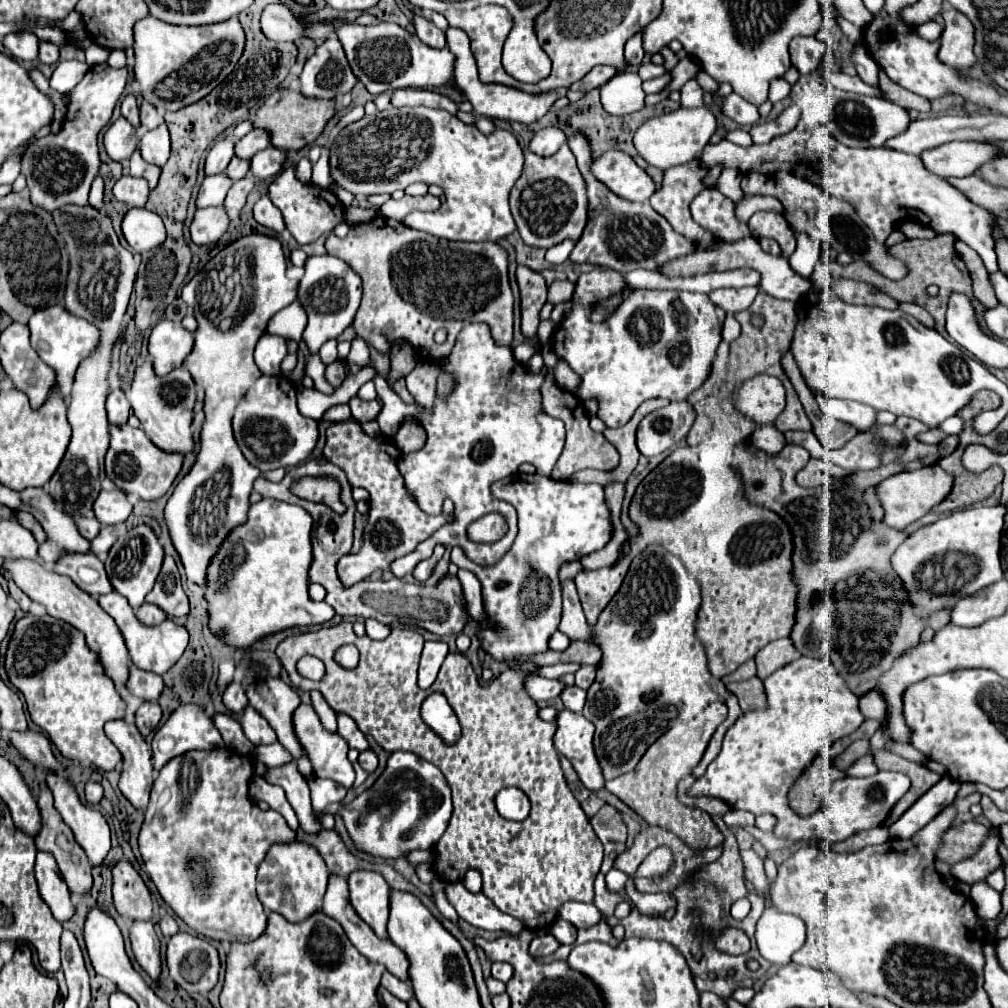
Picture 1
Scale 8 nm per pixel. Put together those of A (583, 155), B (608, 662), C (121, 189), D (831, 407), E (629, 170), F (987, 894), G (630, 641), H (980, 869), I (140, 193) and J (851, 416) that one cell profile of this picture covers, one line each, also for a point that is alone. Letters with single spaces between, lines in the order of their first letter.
A
B G
C I
D J
E
F
H

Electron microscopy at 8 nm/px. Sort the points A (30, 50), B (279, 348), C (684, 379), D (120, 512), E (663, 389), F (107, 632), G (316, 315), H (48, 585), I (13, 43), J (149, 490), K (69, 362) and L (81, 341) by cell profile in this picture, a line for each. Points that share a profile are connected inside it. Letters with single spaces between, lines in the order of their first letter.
A I
B
C E
D
F H
G
J
K L

